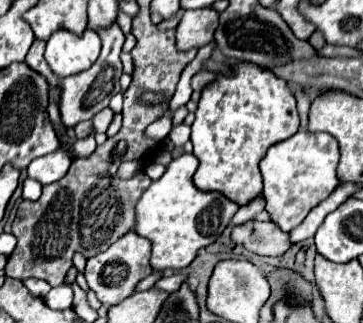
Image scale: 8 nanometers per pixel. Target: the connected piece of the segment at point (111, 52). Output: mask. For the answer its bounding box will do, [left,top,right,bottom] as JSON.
[60,21,126,127]

